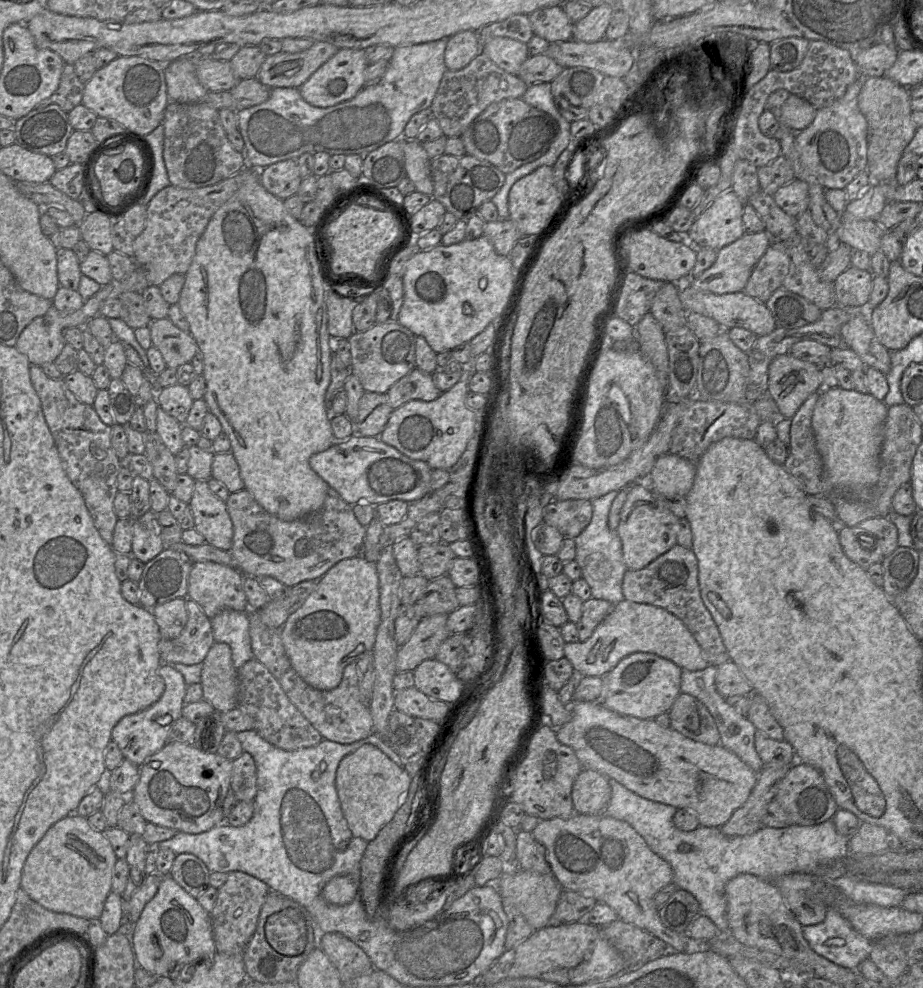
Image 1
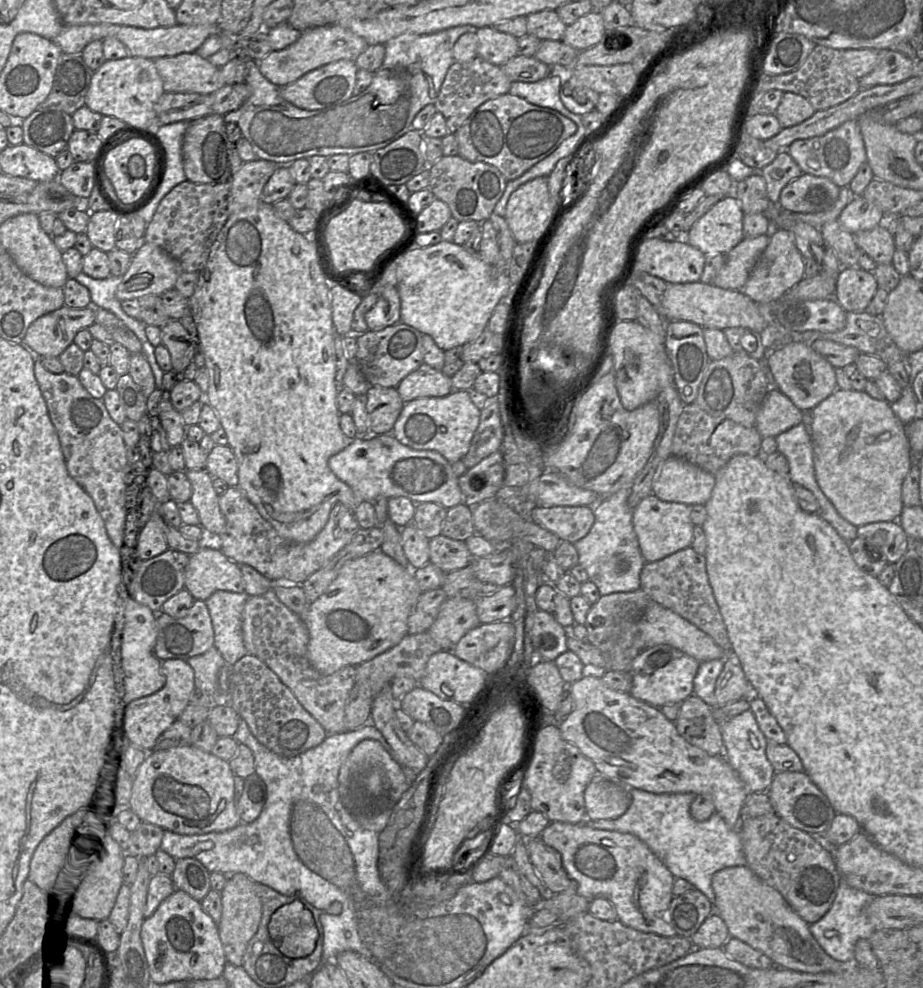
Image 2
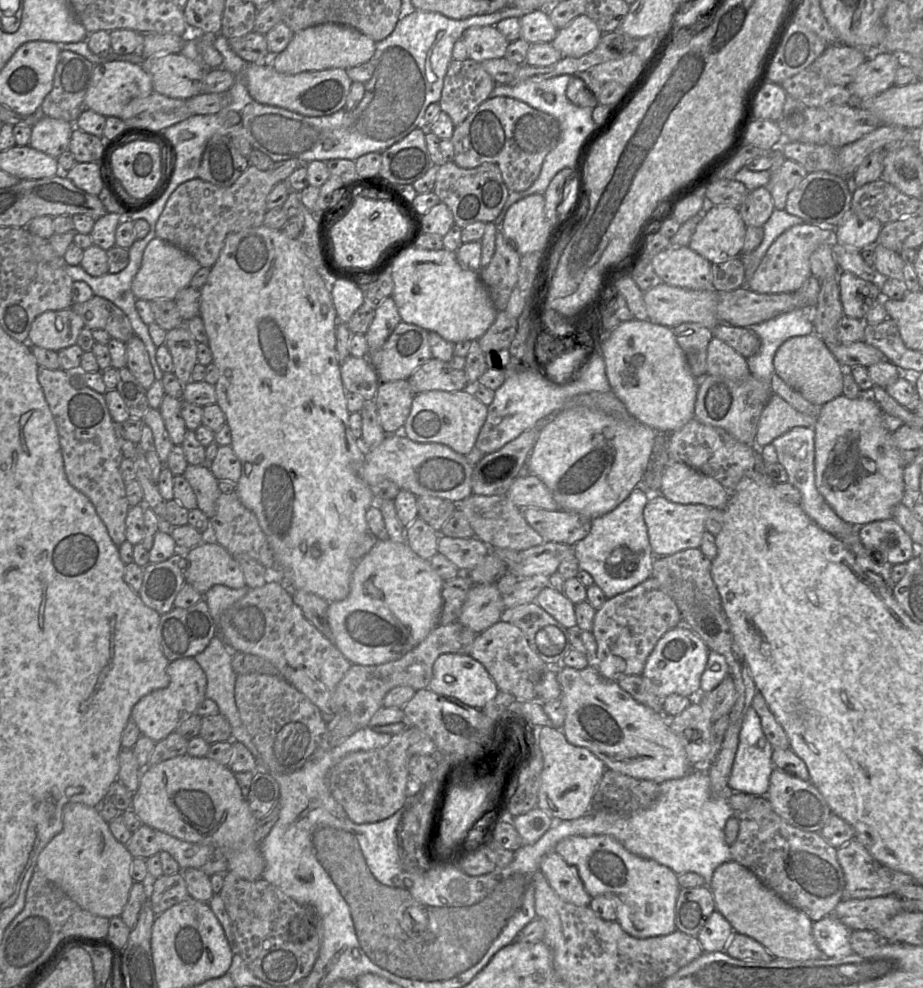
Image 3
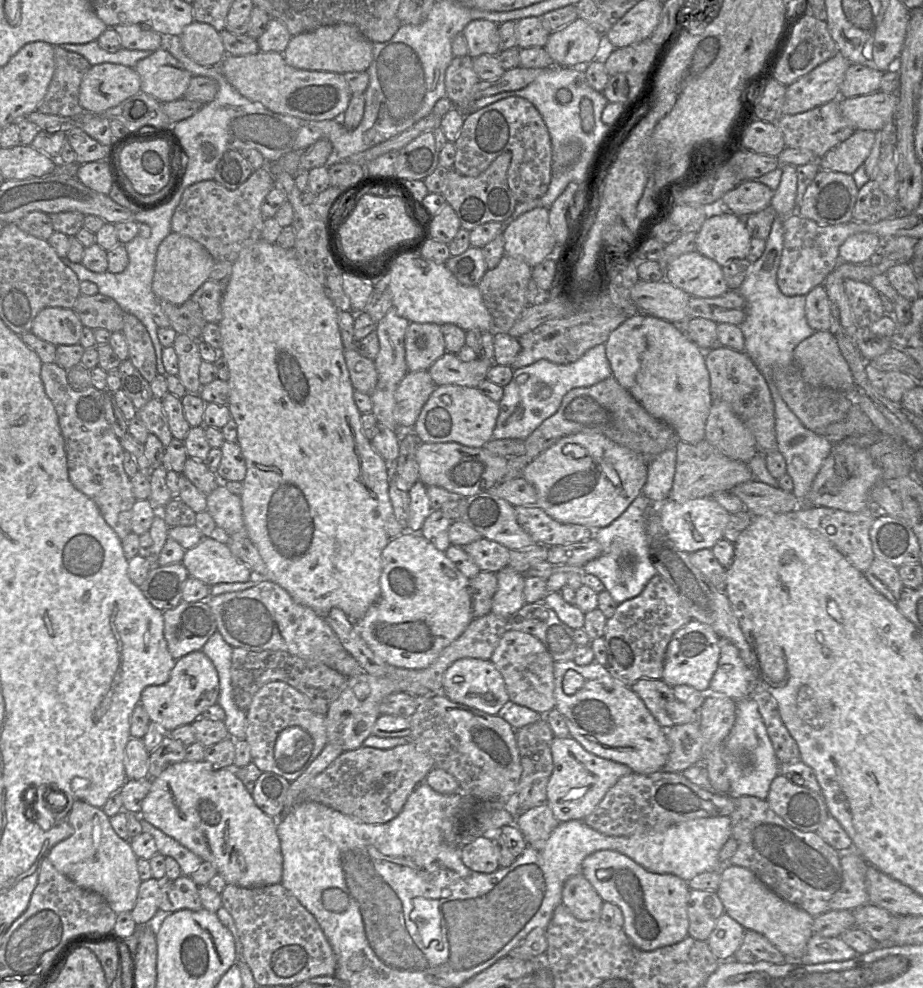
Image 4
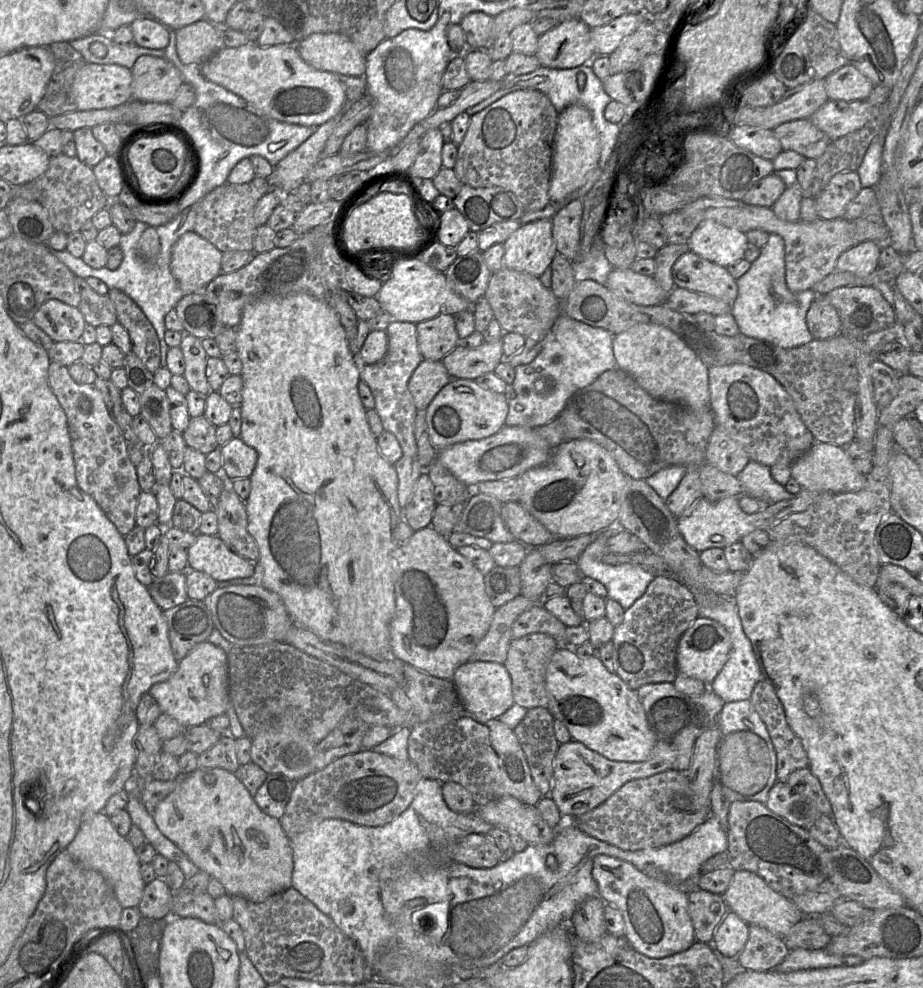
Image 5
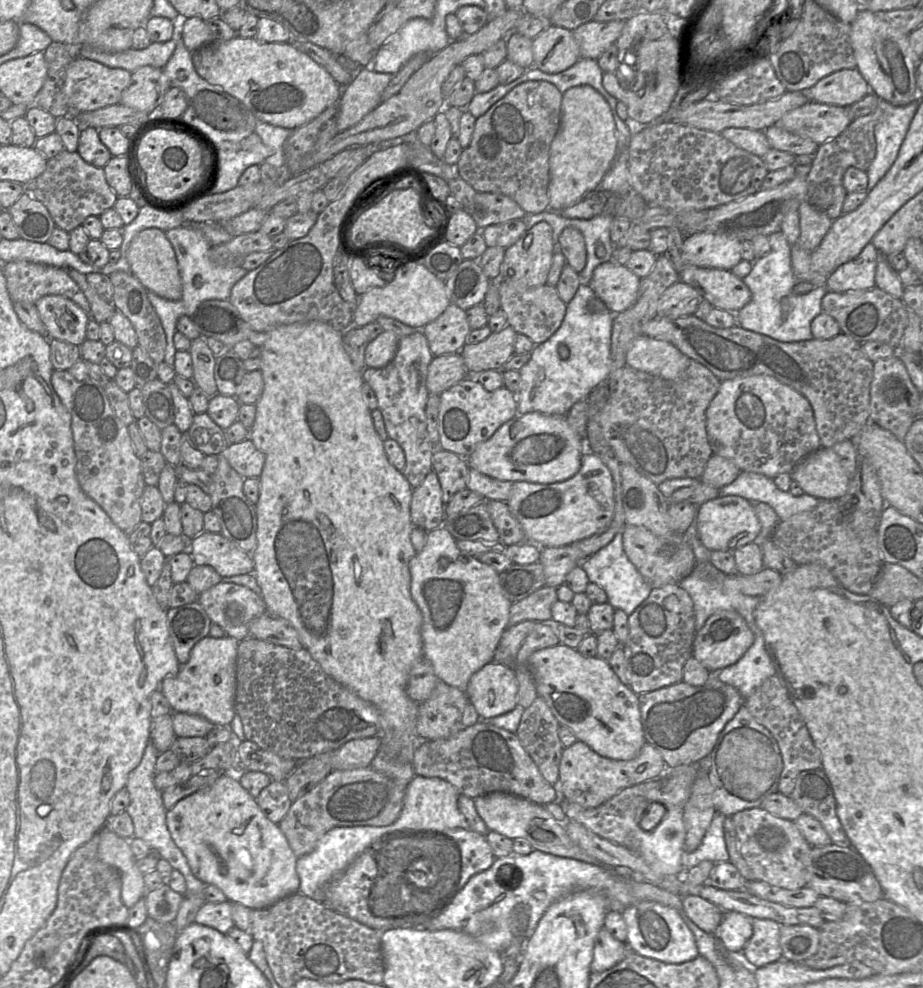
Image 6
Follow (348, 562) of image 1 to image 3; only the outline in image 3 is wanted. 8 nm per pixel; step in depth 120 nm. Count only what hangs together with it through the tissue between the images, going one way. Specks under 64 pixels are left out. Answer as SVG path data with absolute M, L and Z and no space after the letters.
M379 539L356 563L348 596L340 601L329 602L327 620L333 634L333 644L351 664L379 665L401 658L439 624L443 584L444 580L432 569L429 560L418 556L407 542Z

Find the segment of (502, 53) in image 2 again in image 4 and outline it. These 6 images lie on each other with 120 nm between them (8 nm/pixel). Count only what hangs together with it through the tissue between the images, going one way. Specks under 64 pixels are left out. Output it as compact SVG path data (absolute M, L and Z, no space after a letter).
M484 19L472 20L461 33L471 58L482 54L497 55L500 52L499 24Z

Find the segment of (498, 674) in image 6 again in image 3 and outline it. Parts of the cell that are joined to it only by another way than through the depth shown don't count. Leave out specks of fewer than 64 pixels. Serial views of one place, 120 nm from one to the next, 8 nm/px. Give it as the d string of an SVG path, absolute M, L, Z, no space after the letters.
M446 653L441 654L434 662L433 677L427 689L438 695L455 698L464 704L483 709L495 699L499 689L486 668L469 655Z

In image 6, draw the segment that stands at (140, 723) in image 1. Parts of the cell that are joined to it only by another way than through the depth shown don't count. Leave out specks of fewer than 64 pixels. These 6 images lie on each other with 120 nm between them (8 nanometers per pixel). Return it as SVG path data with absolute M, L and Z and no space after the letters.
M206 636L193 646L189 660L180 666L177 674L166 677L158 689L162 691L170 703L172 711L200 715L215 725L230 725L236 713L236 664L239 642L229 636L223 638Z

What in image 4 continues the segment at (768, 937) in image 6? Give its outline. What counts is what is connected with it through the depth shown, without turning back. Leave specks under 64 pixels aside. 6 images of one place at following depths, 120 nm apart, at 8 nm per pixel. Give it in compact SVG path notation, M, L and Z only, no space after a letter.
M746 930L742 944L734 954L733 960L742 963L783 964L787 958L765 936L753 930Z

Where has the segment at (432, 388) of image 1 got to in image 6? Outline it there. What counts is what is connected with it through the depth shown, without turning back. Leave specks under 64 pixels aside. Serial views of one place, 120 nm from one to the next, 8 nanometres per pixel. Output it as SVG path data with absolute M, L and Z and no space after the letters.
M507 325L500 332L491 333L476 344L465 344L459 351L469 374L486 370L502 370L503 365L515 354L517 332Z

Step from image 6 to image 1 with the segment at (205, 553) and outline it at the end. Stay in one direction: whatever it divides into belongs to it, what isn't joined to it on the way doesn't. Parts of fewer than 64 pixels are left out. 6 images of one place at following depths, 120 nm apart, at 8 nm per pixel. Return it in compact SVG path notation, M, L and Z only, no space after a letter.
M194 562L188 576L187 598L195 601L209 619L226 609L249 611L243 576L235 567Z

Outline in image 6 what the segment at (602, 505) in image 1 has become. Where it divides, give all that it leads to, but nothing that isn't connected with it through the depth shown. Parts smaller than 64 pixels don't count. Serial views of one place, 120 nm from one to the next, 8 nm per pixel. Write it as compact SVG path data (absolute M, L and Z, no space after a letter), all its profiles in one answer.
M622 532L616 534L611 542L580 563L590 582L599 585L607 594L607 602L615 609L623 610L630 615L644 602L652 588L628 559L623 548Z

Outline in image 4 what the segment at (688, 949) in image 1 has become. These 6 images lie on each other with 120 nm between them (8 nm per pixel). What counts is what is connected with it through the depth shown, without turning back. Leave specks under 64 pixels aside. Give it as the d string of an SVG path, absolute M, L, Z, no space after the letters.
M600 850L588 855L581 864L581 874L604 902L617 905L622 912L623 931L634 946L643 951L670 946L688 936L687 899L690 888L686 881L673 874L652 873L628 856L613 850Z

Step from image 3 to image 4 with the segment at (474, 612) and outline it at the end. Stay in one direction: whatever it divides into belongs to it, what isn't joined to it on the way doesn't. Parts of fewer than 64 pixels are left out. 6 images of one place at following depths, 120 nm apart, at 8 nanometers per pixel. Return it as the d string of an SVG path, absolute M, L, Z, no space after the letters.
M510 567L503 568L496 575L498 586L493 597L491 613L510 619L526 603L524 598L526 576Z

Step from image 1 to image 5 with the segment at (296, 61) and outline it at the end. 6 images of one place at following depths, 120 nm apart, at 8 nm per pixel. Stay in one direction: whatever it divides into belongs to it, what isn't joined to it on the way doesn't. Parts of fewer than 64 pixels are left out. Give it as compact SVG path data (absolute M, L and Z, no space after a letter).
M314 33L296 44L302 59L317 70L364 76L366 54L340 33Z

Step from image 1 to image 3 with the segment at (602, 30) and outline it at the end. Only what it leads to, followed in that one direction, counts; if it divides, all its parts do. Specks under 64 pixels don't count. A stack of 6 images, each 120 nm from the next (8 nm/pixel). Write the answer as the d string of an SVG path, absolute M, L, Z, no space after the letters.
M582 14L560 28L551 44L562 57L578 58L594 50L602 34L596 23Z

